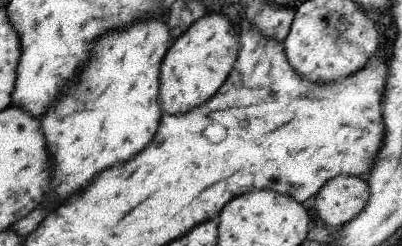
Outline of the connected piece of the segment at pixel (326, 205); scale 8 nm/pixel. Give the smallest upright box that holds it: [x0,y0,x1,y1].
[311,176,367,226]

